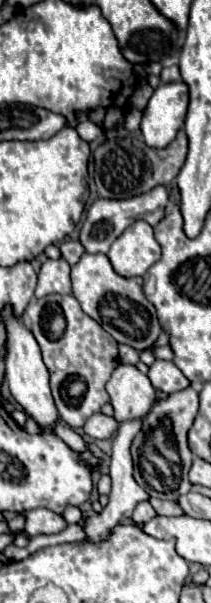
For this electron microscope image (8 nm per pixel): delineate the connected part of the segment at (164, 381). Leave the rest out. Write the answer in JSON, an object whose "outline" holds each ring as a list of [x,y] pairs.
{"outline":[[[155,360],[149,366],[147,378],[151,380],[155,390],[161,390],[165,394],[171,394],[189,386],[189,380],[183,376],[183,372],[169,360]]]}

